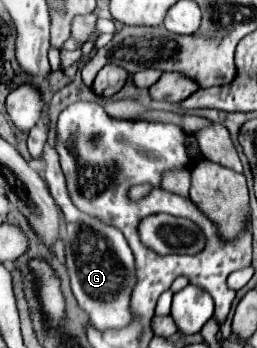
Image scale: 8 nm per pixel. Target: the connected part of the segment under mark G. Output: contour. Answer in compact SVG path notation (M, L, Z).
M48 144L44 146L42 158L46 160L44 180L66 220L64 250L66 250L66 268L68 268L74 298L78 300L78 306L88 314L90 324L96 330L126 328L136 318L130 308L132 290L136 286L136 266L134 266L132 250L130 250L126 238L118 232L118 228L78 210L72 204L64 174L58 164L58 154L52 146L48 146Z

